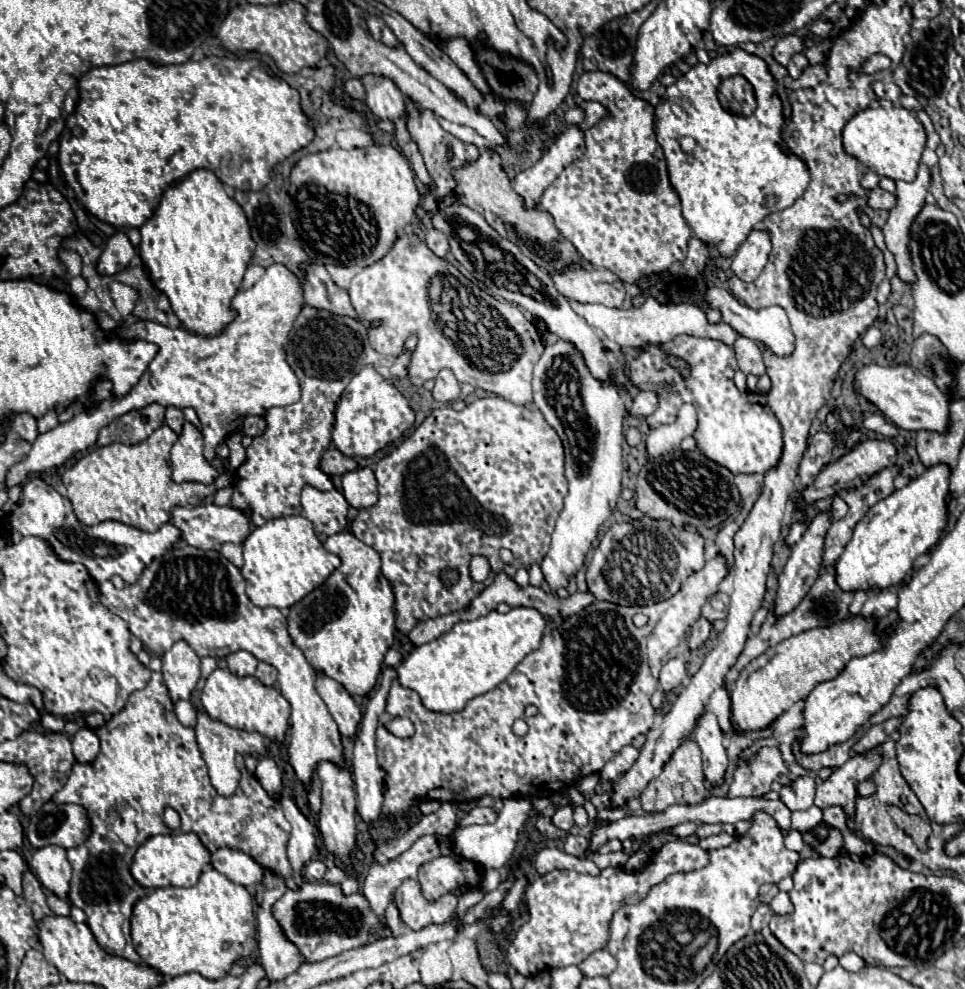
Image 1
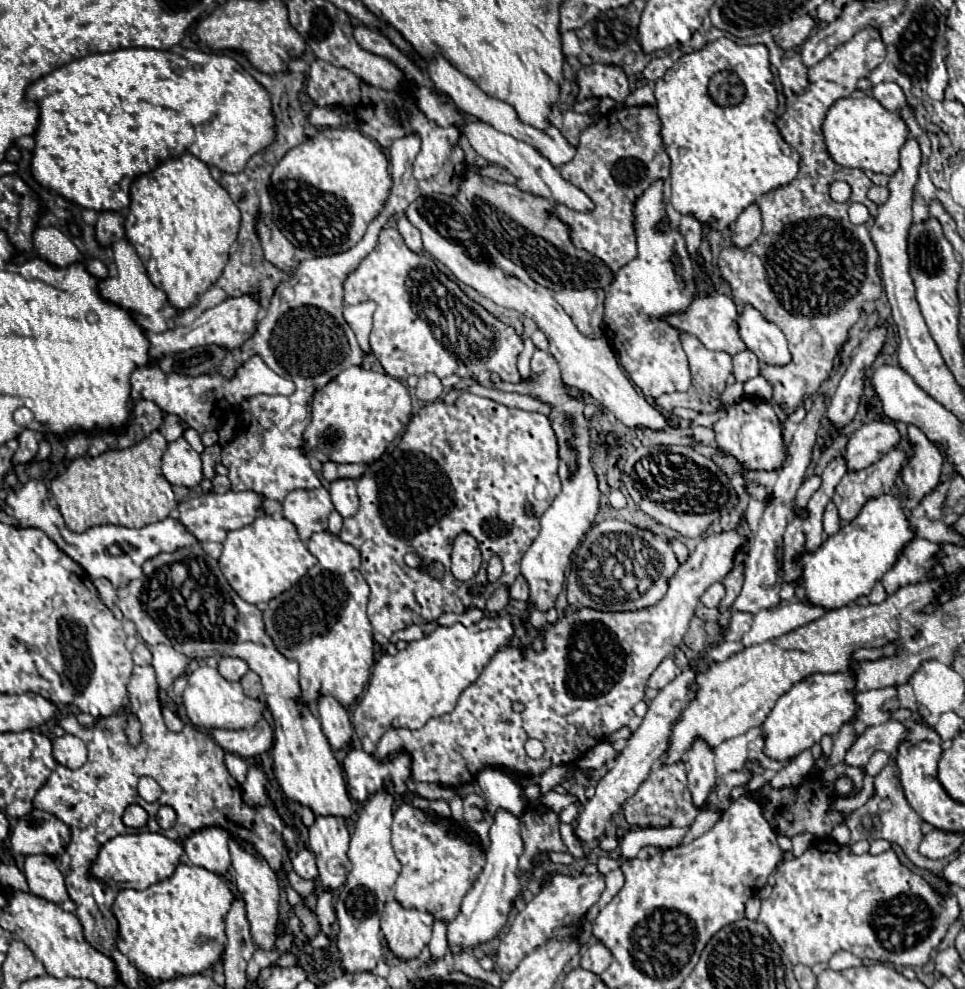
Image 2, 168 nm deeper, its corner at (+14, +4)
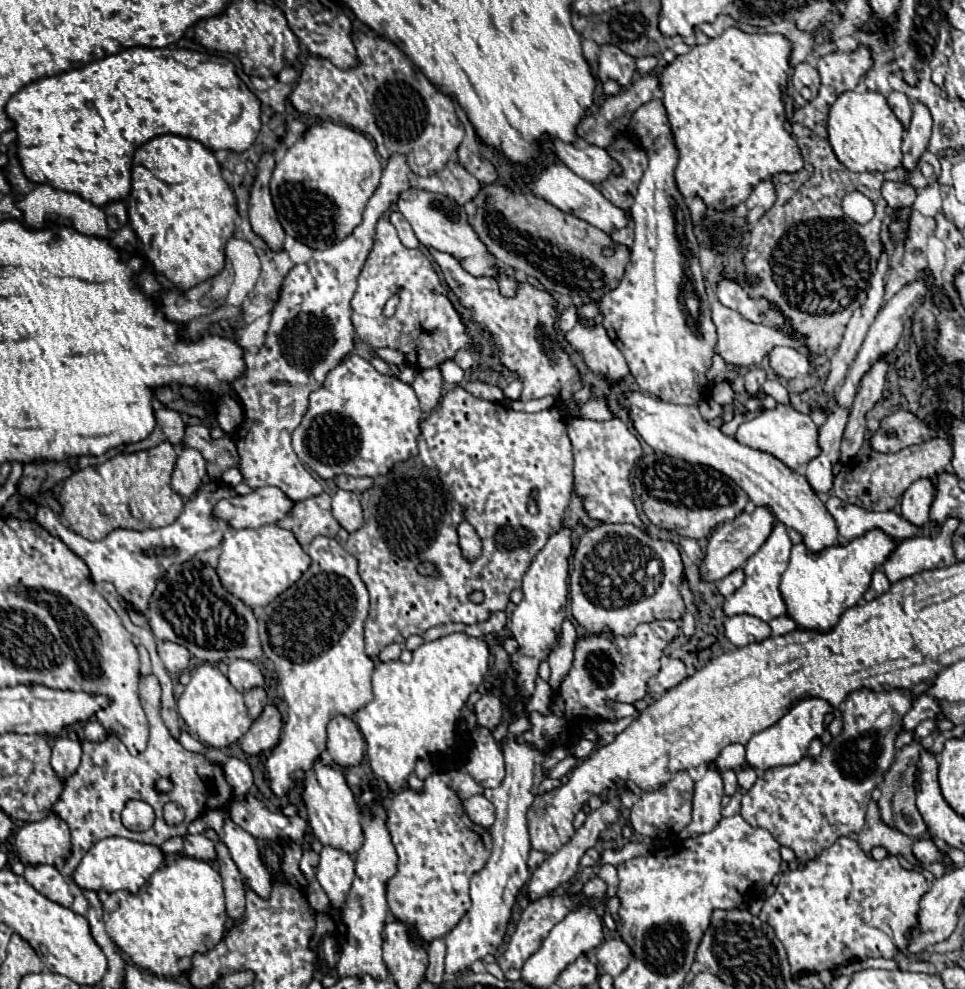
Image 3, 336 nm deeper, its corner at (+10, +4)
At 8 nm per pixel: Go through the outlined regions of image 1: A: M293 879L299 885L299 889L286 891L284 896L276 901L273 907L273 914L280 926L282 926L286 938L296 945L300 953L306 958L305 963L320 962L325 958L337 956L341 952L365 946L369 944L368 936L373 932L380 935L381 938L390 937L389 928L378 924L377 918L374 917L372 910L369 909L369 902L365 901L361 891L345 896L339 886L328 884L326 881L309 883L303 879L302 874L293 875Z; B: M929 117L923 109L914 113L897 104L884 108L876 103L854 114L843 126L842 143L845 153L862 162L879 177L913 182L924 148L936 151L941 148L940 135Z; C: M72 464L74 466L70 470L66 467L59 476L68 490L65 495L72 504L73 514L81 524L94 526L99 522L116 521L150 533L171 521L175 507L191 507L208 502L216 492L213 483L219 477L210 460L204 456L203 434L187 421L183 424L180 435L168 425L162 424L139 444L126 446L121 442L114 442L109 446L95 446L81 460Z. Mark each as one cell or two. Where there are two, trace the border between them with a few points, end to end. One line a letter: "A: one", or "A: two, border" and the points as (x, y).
A: one
B: two, border (915, 113), (924, 128), (926, 146)
C: two, border (179, 435), (170, 448), (171, 477), (177, 482), (197, 481), (212, 484)

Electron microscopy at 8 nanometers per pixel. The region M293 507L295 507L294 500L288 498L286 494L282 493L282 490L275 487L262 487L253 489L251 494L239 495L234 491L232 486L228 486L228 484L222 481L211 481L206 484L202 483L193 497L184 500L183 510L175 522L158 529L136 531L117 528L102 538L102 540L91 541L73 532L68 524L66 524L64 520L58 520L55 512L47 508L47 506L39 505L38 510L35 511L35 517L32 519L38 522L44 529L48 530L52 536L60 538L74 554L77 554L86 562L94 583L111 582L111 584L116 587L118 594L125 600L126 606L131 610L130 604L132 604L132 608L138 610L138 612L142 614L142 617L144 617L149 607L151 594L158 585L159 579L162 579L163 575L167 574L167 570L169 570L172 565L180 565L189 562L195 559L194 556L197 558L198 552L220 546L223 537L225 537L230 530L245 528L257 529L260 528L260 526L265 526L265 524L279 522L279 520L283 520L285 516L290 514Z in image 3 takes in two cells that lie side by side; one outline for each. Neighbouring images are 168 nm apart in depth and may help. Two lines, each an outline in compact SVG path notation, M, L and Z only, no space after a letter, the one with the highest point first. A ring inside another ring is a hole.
M211 481L201 484L193 497L185 499L183 510L175 522L166 527L136 531L120 529L110 532L102 540L91 541L73 532L66 522L58 520L50 508L39 505L32 519L38 522L52 536L60 538L74 554L86 562L94 583L111 582L118 594L125 600L131 610L138 610L142 617L146 616L151 594L155 587L167 574L172 565L180 565L195 559L198 552L220 546L223 537L230 532L231 527L222 518L214 515L215 507L221 499L239 496L232 486L222 481Z
M275 487L253 489L248 495L221 499L214 510L216 517L222 518L235 529L257 529L265 524L283 520L295 507L295 502Z

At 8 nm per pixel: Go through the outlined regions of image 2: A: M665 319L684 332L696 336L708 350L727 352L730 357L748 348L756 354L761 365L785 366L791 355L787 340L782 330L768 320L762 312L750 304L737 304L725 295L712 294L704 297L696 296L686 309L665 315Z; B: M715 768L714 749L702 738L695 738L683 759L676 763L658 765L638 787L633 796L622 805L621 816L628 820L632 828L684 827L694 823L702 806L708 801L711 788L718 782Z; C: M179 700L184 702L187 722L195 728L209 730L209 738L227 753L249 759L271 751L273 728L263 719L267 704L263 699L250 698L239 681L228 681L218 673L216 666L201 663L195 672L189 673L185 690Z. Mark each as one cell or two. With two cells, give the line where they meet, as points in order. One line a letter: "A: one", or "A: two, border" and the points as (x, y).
A: two, border (738, 304), (736, 307), (735, 325), (737, 334), (746, 347)
B: two, border (683, 759), (686, 764), (687, 787), (693, 803), (699, 809)
C: two, border (262, 719), (249, 729), (228, 729), (224, 727), (208, 729)

